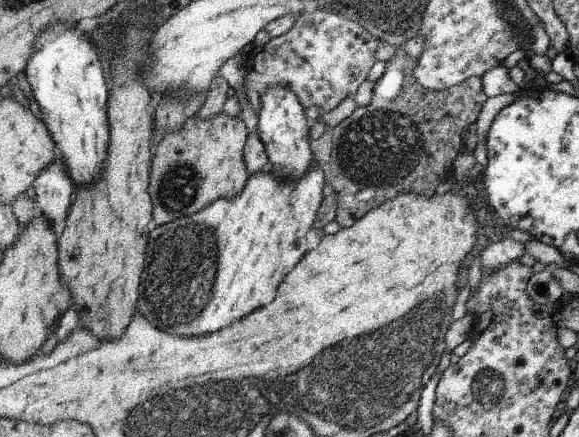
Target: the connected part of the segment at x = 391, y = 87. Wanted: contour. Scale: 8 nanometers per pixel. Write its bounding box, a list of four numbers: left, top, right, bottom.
[329,37,488,228]

